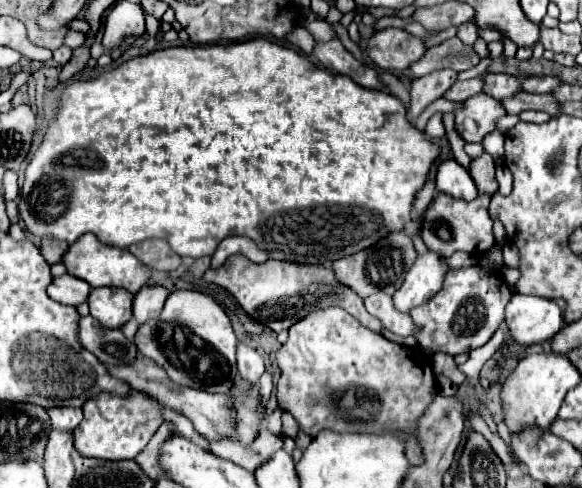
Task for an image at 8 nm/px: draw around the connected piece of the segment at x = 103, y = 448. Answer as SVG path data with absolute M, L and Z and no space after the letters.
M133 390L125 398L111 392L101 392L83 404L83 420L73 430L75 448L89 458L131 460L149 444L157 428L165 422L161 410L163 404L145 392Z

